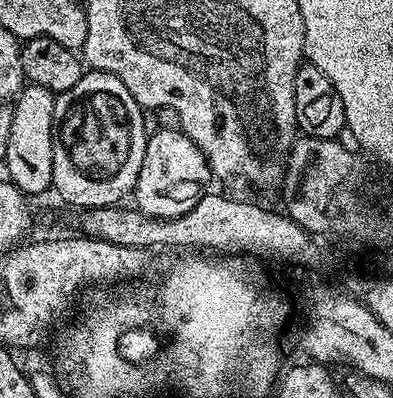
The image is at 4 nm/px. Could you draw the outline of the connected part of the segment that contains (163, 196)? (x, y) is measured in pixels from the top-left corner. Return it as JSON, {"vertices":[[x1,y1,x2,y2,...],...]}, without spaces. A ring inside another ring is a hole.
{"vertices":[[152,130,146,144,146,156,142,156,142,172,138,172,134,191,135,209,152,218,173,218,190,212,198,204,200,195,209,189,208,181,214,175,204,153,183,130]]}

